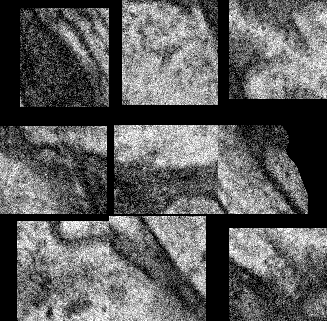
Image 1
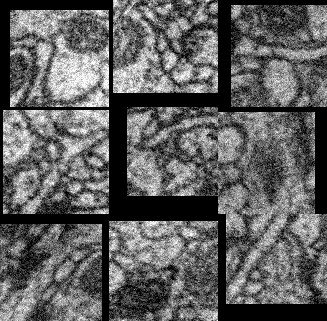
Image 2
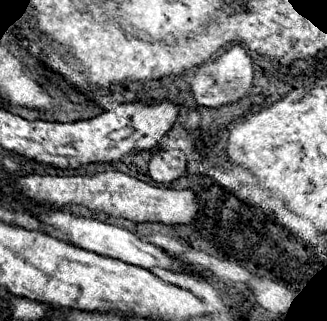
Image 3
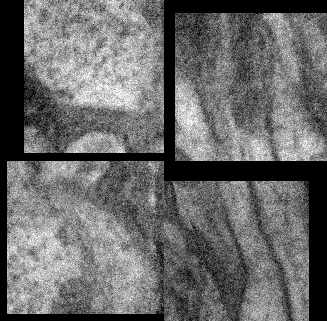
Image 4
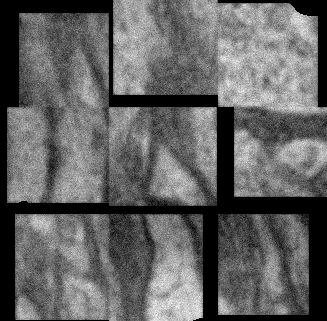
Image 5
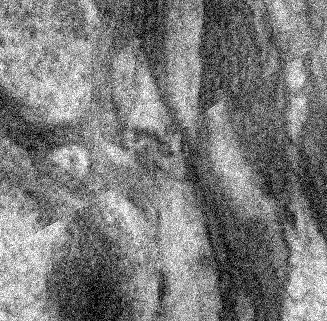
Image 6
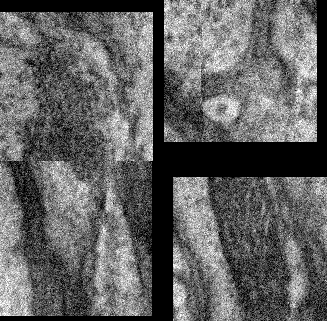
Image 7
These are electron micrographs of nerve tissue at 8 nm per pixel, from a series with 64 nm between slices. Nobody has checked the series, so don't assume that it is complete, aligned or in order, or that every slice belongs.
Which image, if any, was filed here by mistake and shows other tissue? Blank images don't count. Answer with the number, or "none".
2

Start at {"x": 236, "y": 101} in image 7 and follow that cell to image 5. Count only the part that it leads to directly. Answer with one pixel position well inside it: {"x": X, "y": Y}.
{"x": 309, "y": 156}

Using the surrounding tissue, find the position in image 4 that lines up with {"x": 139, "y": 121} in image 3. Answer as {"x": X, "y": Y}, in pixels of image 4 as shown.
{"x": 149, "y": 209}

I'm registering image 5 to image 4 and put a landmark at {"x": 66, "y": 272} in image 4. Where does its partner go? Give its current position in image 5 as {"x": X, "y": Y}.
{"x": 158, "y": 51}

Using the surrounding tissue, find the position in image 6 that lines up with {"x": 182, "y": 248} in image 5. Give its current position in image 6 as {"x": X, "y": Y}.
{"x": 316, "y": 258}

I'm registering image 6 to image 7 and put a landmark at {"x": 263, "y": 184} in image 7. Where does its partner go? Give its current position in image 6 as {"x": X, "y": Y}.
{"x": 253, "y": 31}

